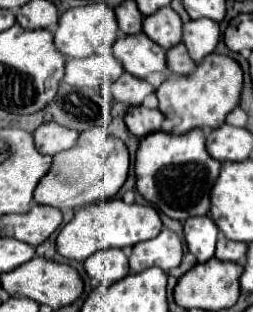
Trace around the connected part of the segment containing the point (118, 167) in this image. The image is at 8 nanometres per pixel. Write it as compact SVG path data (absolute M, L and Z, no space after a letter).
M105 127L83 131L77 145L53 157L51 171L39 181L35 189L35 203L51 205L55 209L77 209L83 205L111 199L125 183L129 171L129 151L117 137L109 135Z

